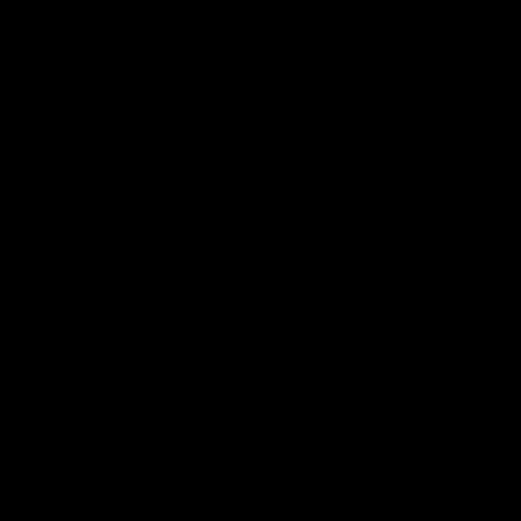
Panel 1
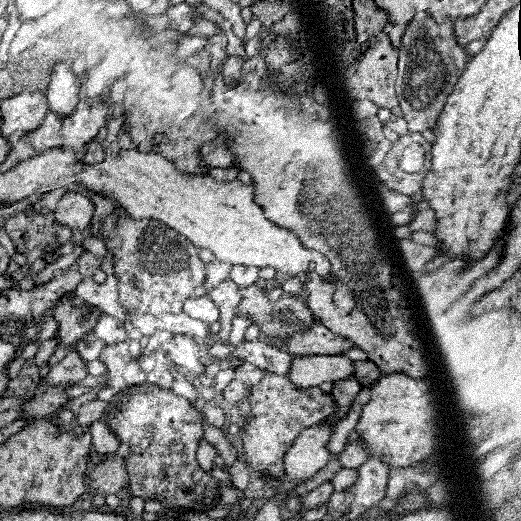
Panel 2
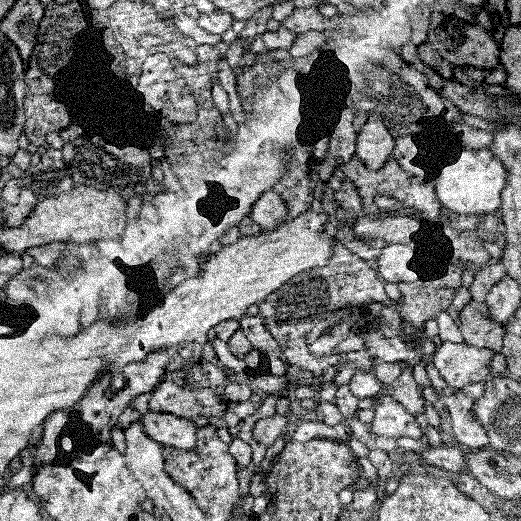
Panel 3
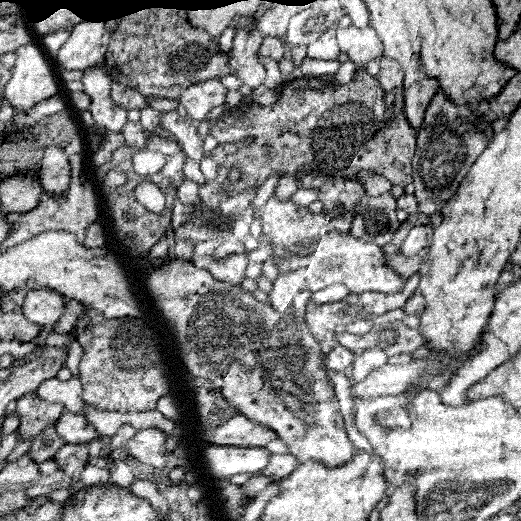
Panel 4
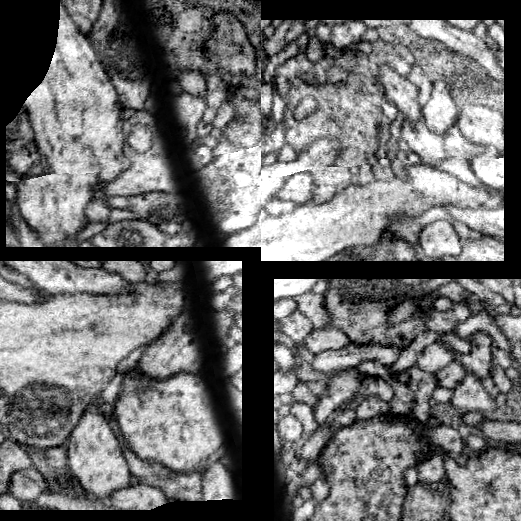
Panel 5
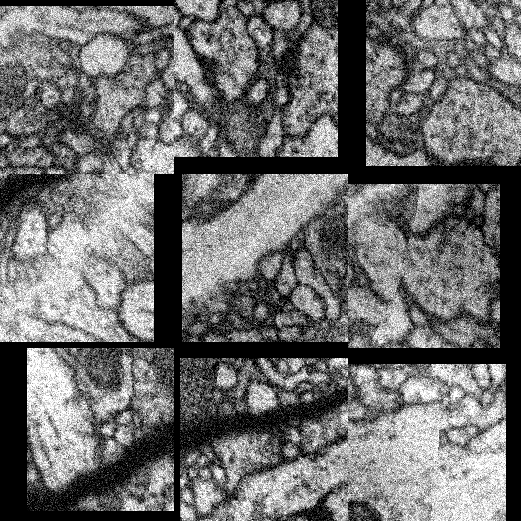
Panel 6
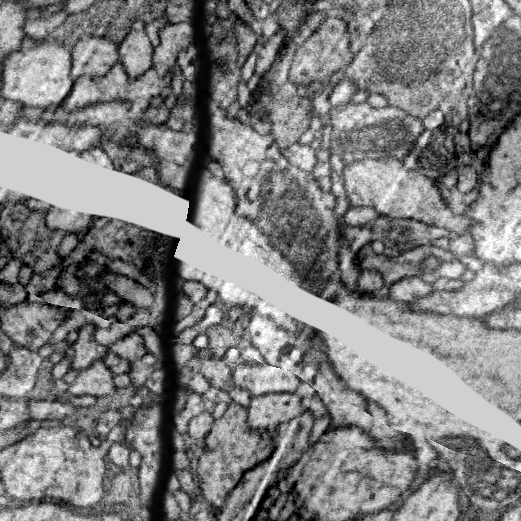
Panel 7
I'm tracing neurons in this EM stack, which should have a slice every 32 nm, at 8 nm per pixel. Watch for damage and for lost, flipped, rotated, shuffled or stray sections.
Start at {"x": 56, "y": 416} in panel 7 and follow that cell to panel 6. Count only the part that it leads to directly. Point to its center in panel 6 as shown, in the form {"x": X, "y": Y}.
{"x": 510, "y": 72}

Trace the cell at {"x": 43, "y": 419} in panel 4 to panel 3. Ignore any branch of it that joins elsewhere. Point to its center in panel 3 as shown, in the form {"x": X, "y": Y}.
{"x": 405, "y": 390}

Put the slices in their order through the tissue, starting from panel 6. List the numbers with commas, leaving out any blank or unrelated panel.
6, 3, 7, 5, 2, 4

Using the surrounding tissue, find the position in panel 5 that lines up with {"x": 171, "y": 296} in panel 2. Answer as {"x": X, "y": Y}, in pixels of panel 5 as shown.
{"x": 362, "y": 325}

